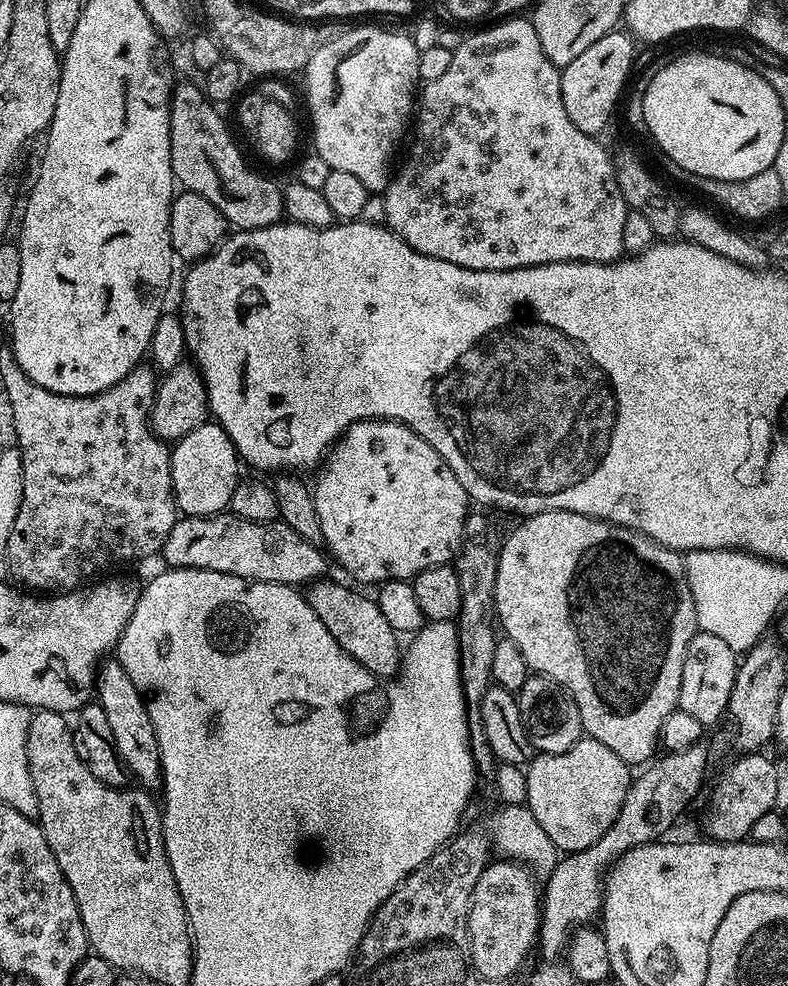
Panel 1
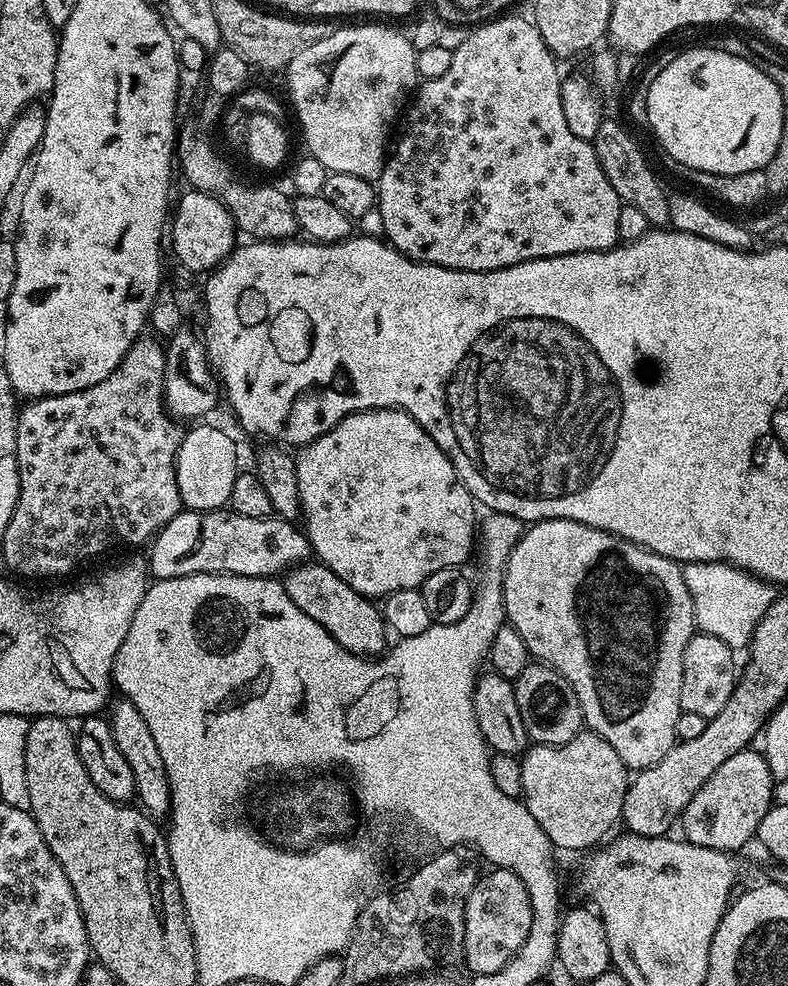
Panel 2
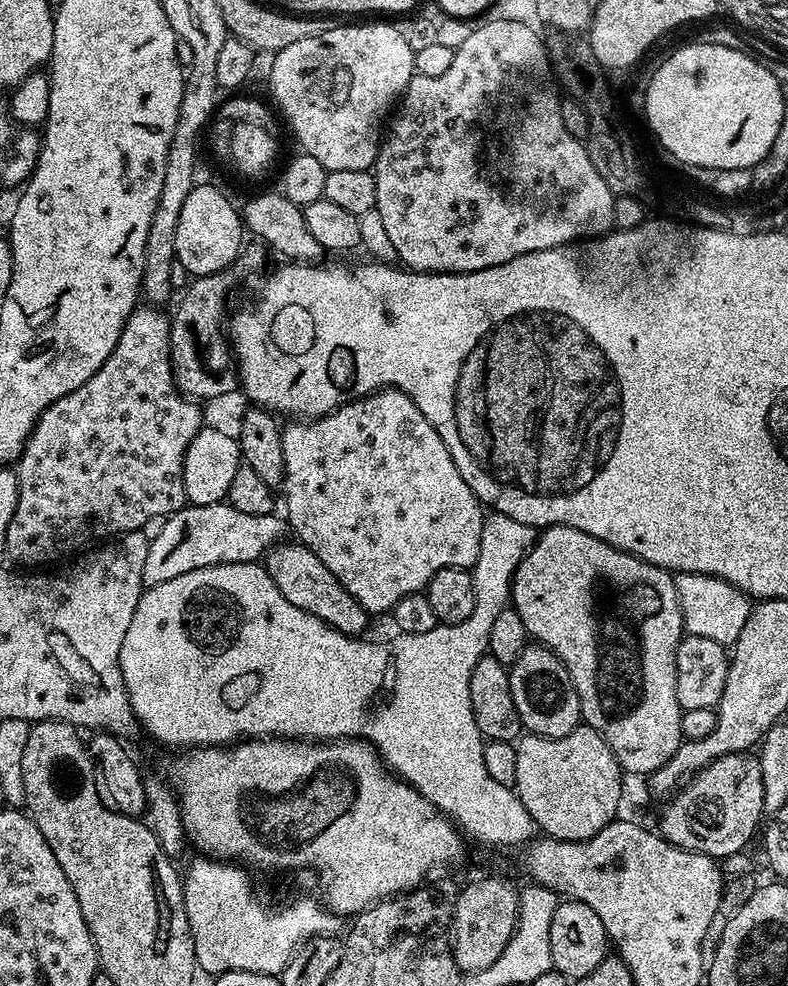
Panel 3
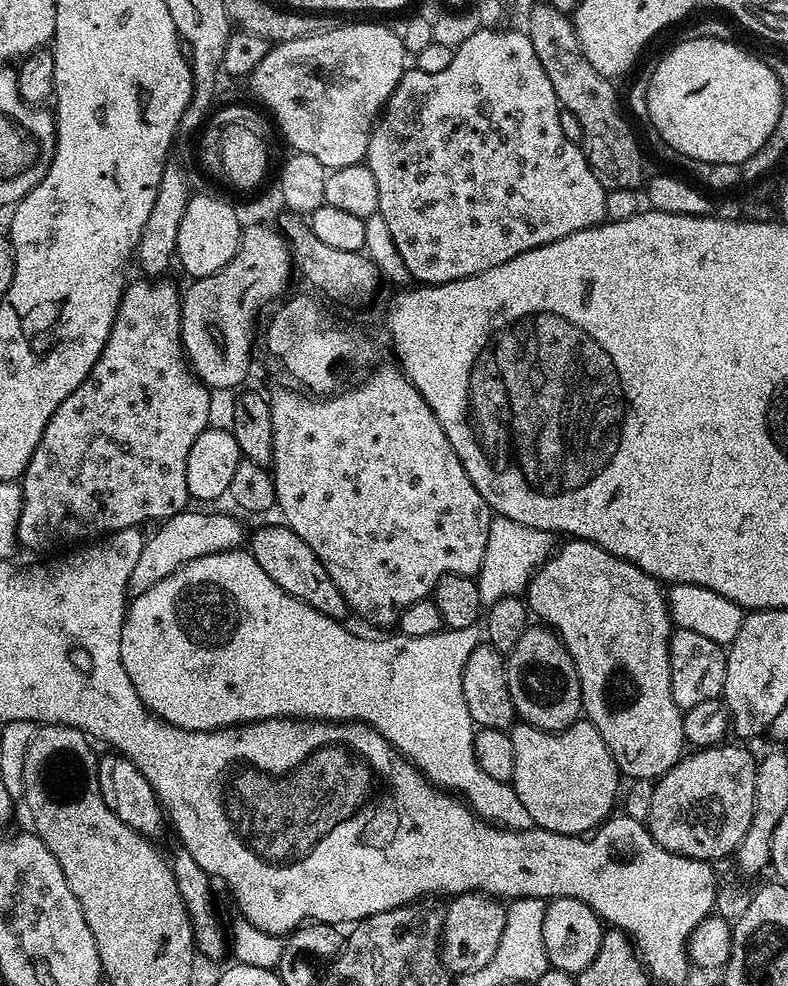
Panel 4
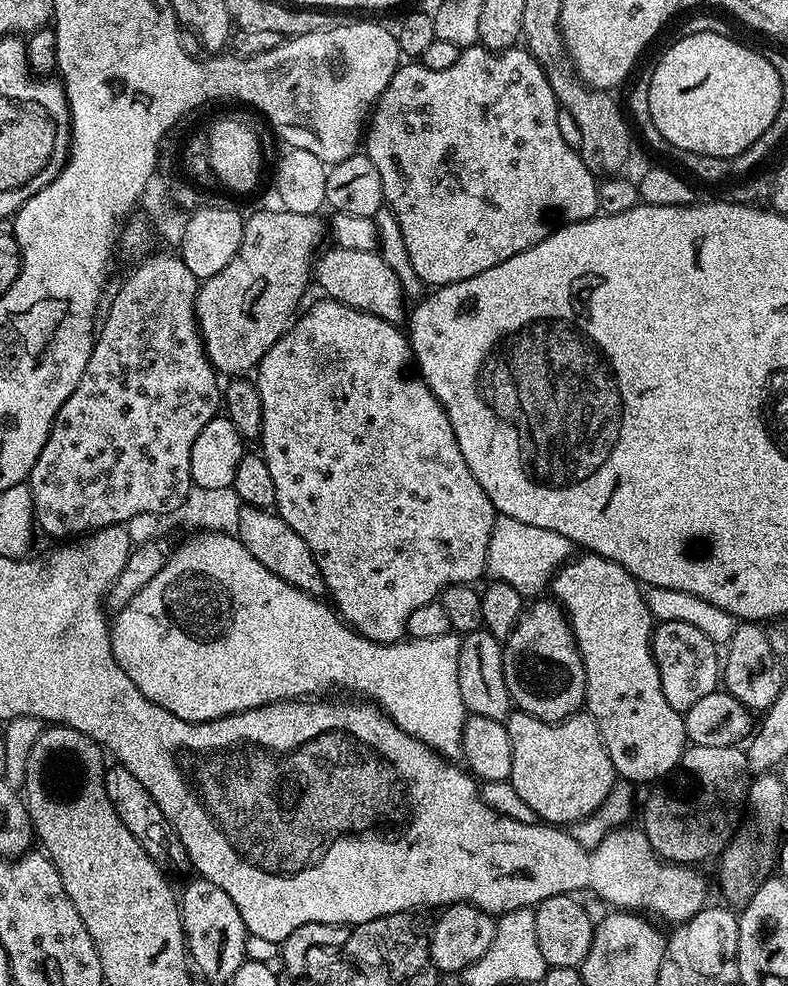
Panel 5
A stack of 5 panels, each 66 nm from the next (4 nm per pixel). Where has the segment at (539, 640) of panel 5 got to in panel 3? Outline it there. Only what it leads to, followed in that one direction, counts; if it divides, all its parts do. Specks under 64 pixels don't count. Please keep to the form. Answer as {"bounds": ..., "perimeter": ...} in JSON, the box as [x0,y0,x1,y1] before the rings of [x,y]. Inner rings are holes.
{"bounds":[508,646,582,738],"perimeter":[[[525,646],[522,654],[510,665],[508,677],[510,678],[510,694],[514,694],[514,706],[520,715],[521,725],[531,735],[545,736],[546,738],[562,738],[570,734],[576,728],[581,727],[582,717],[580,703],[578,702],[578,690],[574,690],[574,682],[561,662],[559,656],[547,646]]]}

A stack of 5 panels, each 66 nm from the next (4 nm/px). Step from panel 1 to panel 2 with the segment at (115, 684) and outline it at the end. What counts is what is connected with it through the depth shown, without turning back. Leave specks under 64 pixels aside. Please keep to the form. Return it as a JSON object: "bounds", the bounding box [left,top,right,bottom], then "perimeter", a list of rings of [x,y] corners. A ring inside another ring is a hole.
{"bounds":[110,698,172,821],"perimeter":[[[120,698],[115,704],[116,701],[110,708],[112,737],[122,753],[122,758],[126,758],[130,771],[134,773],[135,799],[152,820],[167,821],[172,811],[172,791],[170,778],[166,774],[166,762],[162,762],[162,754],[158,750],[158,745],[154,743],[154,734],[150,734],[150,726],[146,726],[146,718],[138,714],[138,706],[134,706],[134,702]]]}

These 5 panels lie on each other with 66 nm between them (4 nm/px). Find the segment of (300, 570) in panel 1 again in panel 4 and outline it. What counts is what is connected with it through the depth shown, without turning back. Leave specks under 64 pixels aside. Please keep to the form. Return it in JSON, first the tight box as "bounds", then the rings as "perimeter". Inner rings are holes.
{"bounds":[128,510,246,597],"perimeter":[[[185,510],[176,516],[170,516],[159,525],[153,536],[149,535],[142,546],[142,554],[138,554],[138,563],[134,566],[134,574],[130,574],[128,591],[133,597],[140,596],[150,586],[158,586],[162,578],[174,574],[182,565],[190,563],[194,558],[209,556],[215,552],[230,552],[245,543],[246,532],[232,516],[224,512],[192,512]]]}

